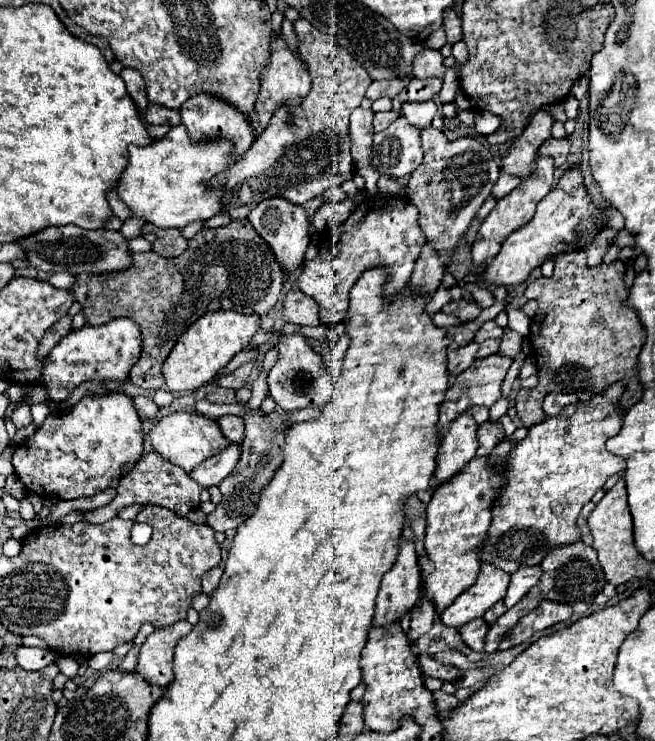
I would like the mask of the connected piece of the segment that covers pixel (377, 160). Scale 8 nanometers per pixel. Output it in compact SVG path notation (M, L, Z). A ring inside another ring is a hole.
M400 116L384 132L374 134L372 152L370 166L376 172L390 178L404 178L420 166L420 130Z

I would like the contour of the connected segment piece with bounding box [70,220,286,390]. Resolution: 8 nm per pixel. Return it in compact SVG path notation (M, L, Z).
M248 220L230 222L228 226L222 226L222 228L200 230L192 240L188 240L188 250L178 258L164 258L164 256L158 256L156 252L130 254L130 258L132 258L132 264L124 270L76 276L76 282L70 290L74 292L74 298L82 304L88 324L92 326L106 324L108 320L114 320L120 316L128 316L140 324L144 334L144 348L142 348L142 358L130 370L130 380L132 384L140 388L148 388L148 390L158 390L164 384L164 378L162 378L164 360L168 358L180 334L206 312L206 306L210 304L212 298L220 298L228 294L228 298L236 306L250 306L256 314L264 316L278 302L284 278L286 278L286 272L280 268L280 262L276 260L276 256L272 256L272 248L264 244L262 236L252 228Z

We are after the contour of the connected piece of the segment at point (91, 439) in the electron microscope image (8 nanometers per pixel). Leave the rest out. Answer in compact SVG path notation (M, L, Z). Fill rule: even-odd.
M92 394L60 416L50 414L14 452L12 464L28 492L74 500L106 490L112 480L124 474L126 466L134 466L144 452L142 438L142 420L128 394Z

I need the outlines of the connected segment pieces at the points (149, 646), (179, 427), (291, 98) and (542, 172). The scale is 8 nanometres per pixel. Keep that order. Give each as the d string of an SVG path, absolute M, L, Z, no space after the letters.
M180 620L168 628L154 630L146 642L140 646L136 672L156 686L168 686L174 678L172 662L174 662L174 646L176 642L192 630L188 620Z
M174 412L170 416L164 416L152 430L150 430L150 438L152 438L152 446L154 450L164 456L168 462L180 466L184 472L192 472L192 468L196 468L200 462L204 462L206 458L218 454L222 448L226 448L230 442L224 440L224 436L220 434L220 428L216 424L216 420L210 420L202 414L192 414L192 412Z
M272 34L272 46L270 48L272 48L270 64L262 72L262 86L260 86L260 94L258 94L258 102L256 102L256 116L258 116L258 124L262 128L268 126L276 108L280 108L280 106L298 108L300 100L304 96L308 96L308 92L310 92L310 76L302 68L302 62L288 50L284 38Z
M540 156L536 160L536 168L534 172L522 180L520 186L516 186L510 194L506 194L504 198L500 198L494 206L494 210L488 214L488 218L482 222L480 230L478 230L478 238L476 242L472 244L472 264L474 266L480 266L484 262L488 262L490 258L494 258L502 246L502 242L510 236L510 232L514 232L516 228L524 226L526 222L532 220L534 212L536 212L536 206L538 202L550 192L552 188L552 182L554 182L554 164L552 164L552 158L550 156Z

